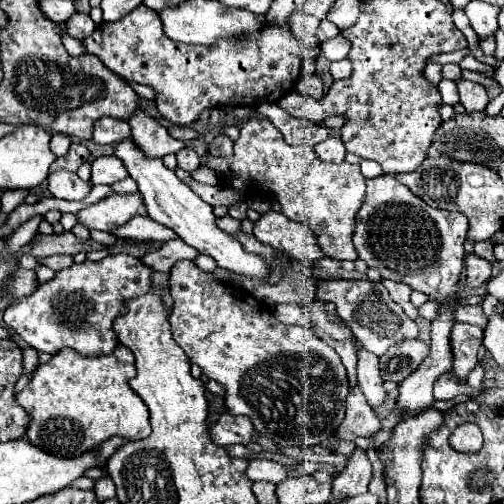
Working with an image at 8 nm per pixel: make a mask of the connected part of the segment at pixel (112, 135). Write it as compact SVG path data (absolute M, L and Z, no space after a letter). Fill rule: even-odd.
M103 117L103 119L99 119L99 123L95 123L95 131L93 131L95 143L117 145L129 137L131 137L131 129L129 129L129 123L125 123L125 121Z

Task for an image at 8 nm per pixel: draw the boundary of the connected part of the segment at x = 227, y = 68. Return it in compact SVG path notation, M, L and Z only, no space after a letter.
M139 5L129 15L115 23L99 23L93 35L83 41L85 53L101 55L105 65L127 81L149 85L157 91L157 111L173 125L193 123L205 109L213 107L257 107L261 103L277 103L281 97L291 93L299 83L301 57L307 55L305 47L297 41L291 27L267 25L267 31L259 39L247 39L247 43L219 43L219 47L199 47L171 41L163 35L163 23L155 11Z

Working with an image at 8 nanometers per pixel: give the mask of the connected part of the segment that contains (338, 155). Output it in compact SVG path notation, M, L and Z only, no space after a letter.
M329 137L315 145L315 153L325 163L341 163L345 159L345 145L339 137Z

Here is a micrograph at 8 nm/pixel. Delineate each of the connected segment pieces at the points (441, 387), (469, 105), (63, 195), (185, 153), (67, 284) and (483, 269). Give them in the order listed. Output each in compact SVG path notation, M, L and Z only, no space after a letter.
M451 373L447 375L441 375L437 381L435 381L435 389L433 389L433 395L437 401L449 401L449 399L455 399L457 395L465 395L468 397L479 397L483 395L485 391L475 391L471 389L468 384L461 385L461 383L455 383L455 377Z
M457 79L457 89L461 95L461 105L467 111L483 111L489 103L489 97L485 93L485 87L481 87L479 83L471 83L467 79Z
M57 171L49 175L49 191L53 197L59 199L69 199L69 201L81 201L89 195L91 185L81 181L77 173L71 171Z
M181 149L179 153L177 153L177 165L183 169L183 171L187 171L187 173L193 173L199 165L201 165L201 159L199 159L199 155L193 151L193 149Z
M125 253L107 255L101 261L75 263L71 269L59 271L55 279L39 285L39 291L35 291L31 299L19 299L15 307L9 307L3 313L3 321L15 329L27 345L43 353L55 355L69 347L79 355L107 355L119 345L113 319L125 311L123 301L143 295L149 291L149 285L151 267Z
M467 255L465 267L467 267L465 285L471 287L471 289L481 287L483 283L487 283L491 279L491 263L481 259L481 257L477 257L477 255Z

